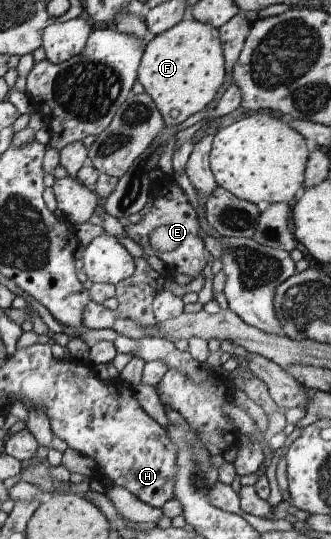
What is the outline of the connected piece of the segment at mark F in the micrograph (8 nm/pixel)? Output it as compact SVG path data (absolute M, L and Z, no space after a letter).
M188 16L146 44L137 79L159 109L165 128L170 128L182 124L214 100L224 82L224 73L219 29Z

